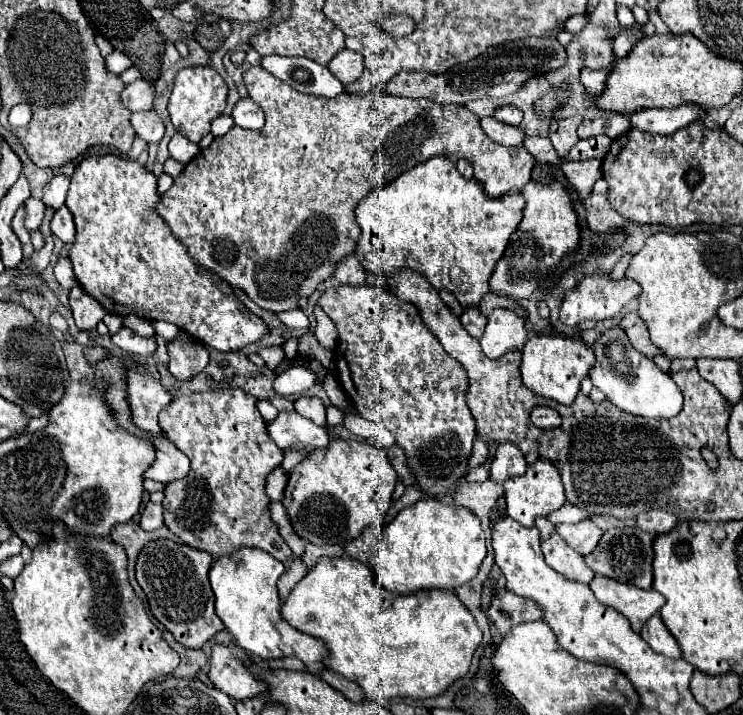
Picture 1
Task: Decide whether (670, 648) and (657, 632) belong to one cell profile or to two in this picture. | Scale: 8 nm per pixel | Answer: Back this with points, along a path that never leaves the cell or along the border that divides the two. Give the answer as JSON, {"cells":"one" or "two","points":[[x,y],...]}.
{"cells":"one","points":[[663,638]]}

